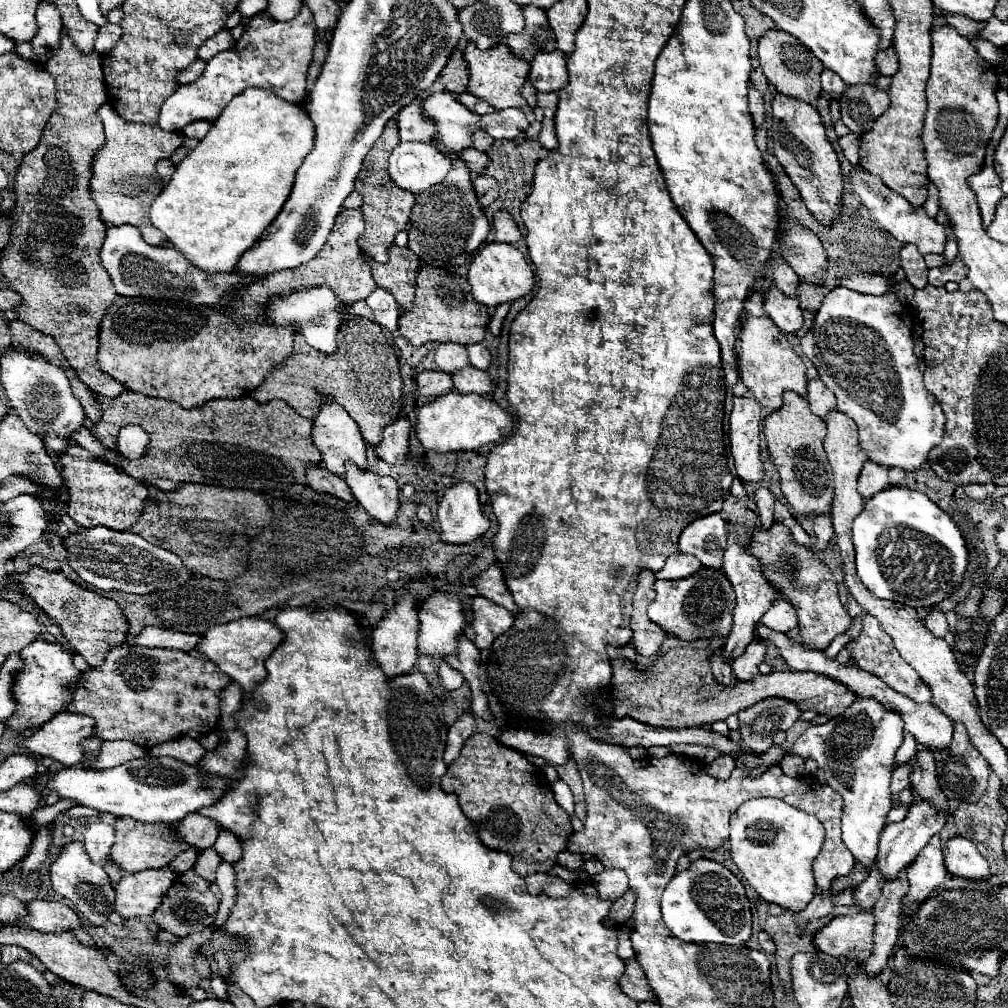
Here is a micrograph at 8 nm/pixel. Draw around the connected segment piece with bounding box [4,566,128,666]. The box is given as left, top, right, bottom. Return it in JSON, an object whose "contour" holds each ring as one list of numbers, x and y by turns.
{"contour":[[42,566,26,568,24,572,10,574,6,580,8,588,20,588,26,596,30,596,56,624,62,628,62,634,66,636,72,652,84,656,84,660,90,666,102,664,102,658,110,646,118,646,126,642,128,636,128,624,118,608,118,604,98,592,86,590,72,580,64,578,60,572,44,570]]}

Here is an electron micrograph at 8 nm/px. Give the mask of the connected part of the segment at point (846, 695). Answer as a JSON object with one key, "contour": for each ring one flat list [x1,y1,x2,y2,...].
{"contour":[[672,648,664,656,660,656,654,664,642,666,638,662,628,660,612,660,612,692,608,698,608,706,600,708,604,716,612,718,634,718,644,724,656,728,690,728,704,726,716,720,726,720,730,714,736,714,744,708,758,704,758,700,766,698,784,698,794,702,800,710,812,710,816,714,824,714,826,718,836,718,852,704,856,694,846,688,842,682,832,680,830,676,814,674,814,672,796,672,782,670,770,674,758,674,750,684,738,682,732,688,726,688,716,682,710,670,710,650,700,648]]}

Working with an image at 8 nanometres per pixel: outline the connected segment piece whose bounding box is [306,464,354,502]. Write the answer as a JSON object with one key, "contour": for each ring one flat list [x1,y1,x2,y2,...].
{"contour":[[310,464,306,470,306,480,318,492,330,492,346,502,354,502,346,480,342,476,326,470,324,464]]}

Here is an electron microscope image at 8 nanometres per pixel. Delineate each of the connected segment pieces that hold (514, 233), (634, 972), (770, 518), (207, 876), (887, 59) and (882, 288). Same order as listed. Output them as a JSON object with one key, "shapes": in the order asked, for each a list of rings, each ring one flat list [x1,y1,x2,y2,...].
{"shapes":[[[498,210,494,214,492,228,494,228,496,242,510,242,510,244,514,244,520,238,520,228,516,226,516,222,512,220,512,216,506,210]],[[630,958,624,962,626,970,620,978,620,988,634,1000,654,1000,654,992,650,992,650,984,646,984,646,974,638,968,638,960]],[[758,488,754,494,756,506,758,506,758,514,760,514,760,522,762,526,768,526,774,522,774,494,766,488]],[[206,848,206,850,198,850,198,860,194,864,194,872,198,876,202,876,208,882,214,882,214,870,220,862,220,856,214,848]],[[888,48,876,54,876,68,882,76,892,76,898,70,898,56,894,48]],[[852,274,852,276,842,276,836,278,842,286,862,292,862,294,884,294,890,290,890,282,888,278,882,276,864,276,864,274]]]}

